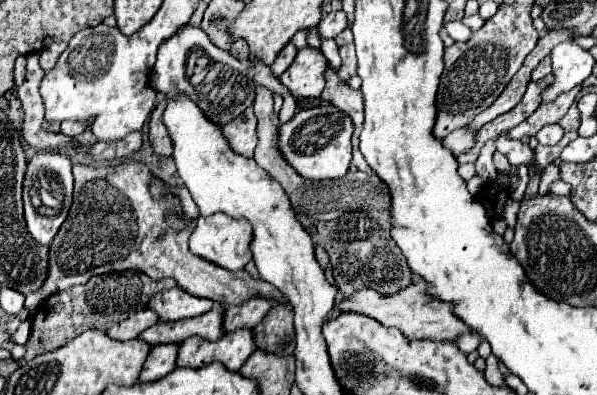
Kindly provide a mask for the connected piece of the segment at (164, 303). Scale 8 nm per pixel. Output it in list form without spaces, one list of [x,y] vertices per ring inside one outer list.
[[[178,286],[158,292],[148,302],[148,308],[154,310],[162,322],[176,322],[176,320],[184,320],[184,318],[194,318],[194,316],[208,312],[212,306],[214,306],[212,300],[196,298]]]

